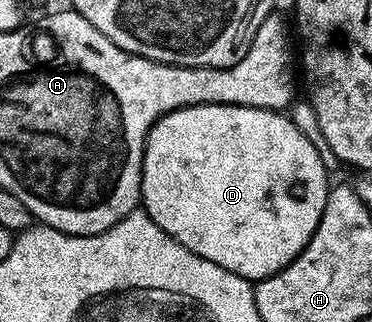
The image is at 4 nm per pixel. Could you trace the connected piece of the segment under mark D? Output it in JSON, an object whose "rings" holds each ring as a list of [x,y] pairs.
{"rings":[[[186,105],[184,109],[175,109],[160,117],[149,131],[143,152],[143,178],[139,196],[143,212],[153,219],[153,223],[157,223],[157,227],[161,227],[161,231],[177,239],[177,243],[189,247],[193,255],[201,255],[201,259],[209,259],[209,263],[217,263],[217,267],[225,267],[225,271],[233,271],[233,275],[241,275],[246,281],[254,283],[281,271],[293,263],[297,255],[301,255],[309,239],[313,239],[317,223],[321,223],[328,188],[329,174],[322,166],[316,147],[297,129],[290,116],[274,109],[254,109],[244,105]]]}

